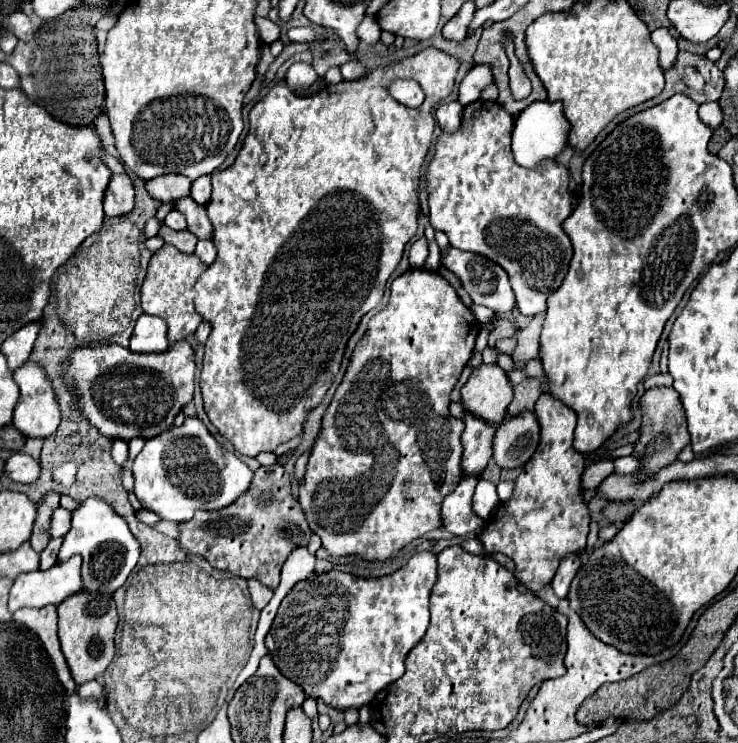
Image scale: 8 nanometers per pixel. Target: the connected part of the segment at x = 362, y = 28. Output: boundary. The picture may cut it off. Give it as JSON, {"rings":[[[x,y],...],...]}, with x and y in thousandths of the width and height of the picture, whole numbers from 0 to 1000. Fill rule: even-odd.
{"rings":[[[496,22],[496,24],[488,30],[482,46],[485,46],[485,51],[496,54],[499,59],[507,59],[507,57],[515,54],[515,35],[509,35],[509,27],[507,27],[507,24],[499,24],[499,22]]]}

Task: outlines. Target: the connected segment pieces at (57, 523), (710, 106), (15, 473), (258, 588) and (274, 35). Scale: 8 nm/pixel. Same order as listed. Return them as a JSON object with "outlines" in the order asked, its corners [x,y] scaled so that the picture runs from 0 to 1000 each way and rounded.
{"outlines":[[[[76,684],[70,694],[70,708],[68,708],[68,724],[81,724],[92,716],[95,711],[95,694],[98,689],[89,684]]],[[[959,137],[959,140],[951,140],[949,143],[949,162],[962,170],[962,172],[973,172],[976,164],[978,164],[978,151],[976,151],[976,143],[973,137]]],[[[16,611],[8,624],[5,624],[5,638],[19,646],[19,649],[30,649],[30,651],[41,651],[54,641],[54,624],[49,616],[35,614],[35,611]]],[[[336,778],[336,794],[339,794],[339,802],[341,802],[344,818],[350,818],[350,821],[355,821],[369,805],[369,794],[360,791],[358,786],[352,786],[347,778],[341,778],[341,781]]],[[[347,22],[347,38],[350,38],[350,48],[355,57],[371,57],[379,51],[379,35],[363,24],[352,24]]]]}

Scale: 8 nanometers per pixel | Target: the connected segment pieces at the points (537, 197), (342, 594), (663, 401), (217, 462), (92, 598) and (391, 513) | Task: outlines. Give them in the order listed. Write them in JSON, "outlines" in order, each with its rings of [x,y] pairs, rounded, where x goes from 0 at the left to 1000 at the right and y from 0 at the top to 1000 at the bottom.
{"outlines":[[[[645,135],[629,145],[623,175],[593,186],[588,213],[577,234],[580,275],[585,280],[583,301],[588,310],[599,310],[621,336],[653,342],[678,355],[691,371],[702,417],[710,425],[726,425],[740,420],[740,401],[759,388],[770,366],[775,328],[762,310],[762,299],[772,291],[775,272],[770,258],[770,229],[762,221],[743,218],[743,223],[715,229],[696,218],[691,202],[694,167],[694,153],[678,148],[675,137]]],[[[580,740],[561,746],[550,762],[515,778],[485,778],[461,767],[447,767],[404,783],[382,808],[360,856],[360,872],[371,894],[390,915],[401,918],[415,937],[434,939],[450,953],[469,956],[499,948],[515,929],[547,907],[550,880],[569,864],[580,845],[580,810],[585,789],[591,786],[591,762],[591,746]]],[[[913,522],[878,525],[867,538],[867,552],[870,552],[870,571],[864,579],[867,590],[859,595],[859,616],[870,619],[870,624],[875,624],[875,635],[886,641],[894,630],[916,622],[924,603],[935,598],[935,584],[927,563],[927,549],[921,546],[921,536]]],[[[252,563],[247,573],[233,573],[214,584],[211,590],[198,592],[192,608],[179,622],[182,638],[182,665],[184,670],[206,689],[211,689],[220,700],[252,703],[263,694],[266,686],[298,686],[317,676],[328,662],[336,659],[341,646],[341,633],[317,611],[312,611],[293,590],[282,581],[282,576],[268,563]]],[[[108,797],[89,805],[79,816],[79,859],[84,867],[87,886],[103,921],[117,921],[138,910],[154,886],[154,851],[160,840],[157,816],[152,799],[122,799]]],[[[556,361],[553,366],[547,366],[545,371],[539,371],[531,380],[528,390],[531,390],[531,398],[528,398],[526,412],[501,431],[493,455],[480,468],[480,476],[474,482],[466,511],[458,520],[447,546],[442,549],[442,555],[436,560],[436,573],[434,573],[434,581],[425,592],[425,600],[423,600],[423,608],[420,608],[420,616],[415,624],[415,641],[407,651],[407,681],[415,692],[415,700],[417,700],[420,711],[436,724],[436,735],[450,748],[480,746],[480,748],[488,748],[493,754],[523,754],[523,751],[534,748],[542,738],[547,738],[558,727],[564,727],[572,719],[599,708],[599,703],[596,703],[599,673],[604,665],[610,665],[618,657],[618,649],[623,649],[623,611],[626,611],[623,584],[629,579],[629,568],[610,560],[607,544],[610,544],[610,528],[612,528],[615,517],[621,514],[626,495],[631,493],[631,487],[640,479],[642,458],[645,458],[645,450],[650,444],[650,433],[645,433],[637,415],[631,415],[626,409],[618,390],[596,369],[588,369],[583,363]]]]}

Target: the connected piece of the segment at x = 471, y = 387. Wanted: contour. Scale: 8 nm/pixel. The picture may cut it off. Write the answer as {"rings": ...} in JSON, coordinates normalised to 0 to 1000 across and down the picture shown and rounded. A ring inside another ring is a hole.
{"rings":[[[672,487],[640,498],[634,514],[626,520],[629,549],[659,568],[680,568],[694,533],[694,514]]]}

